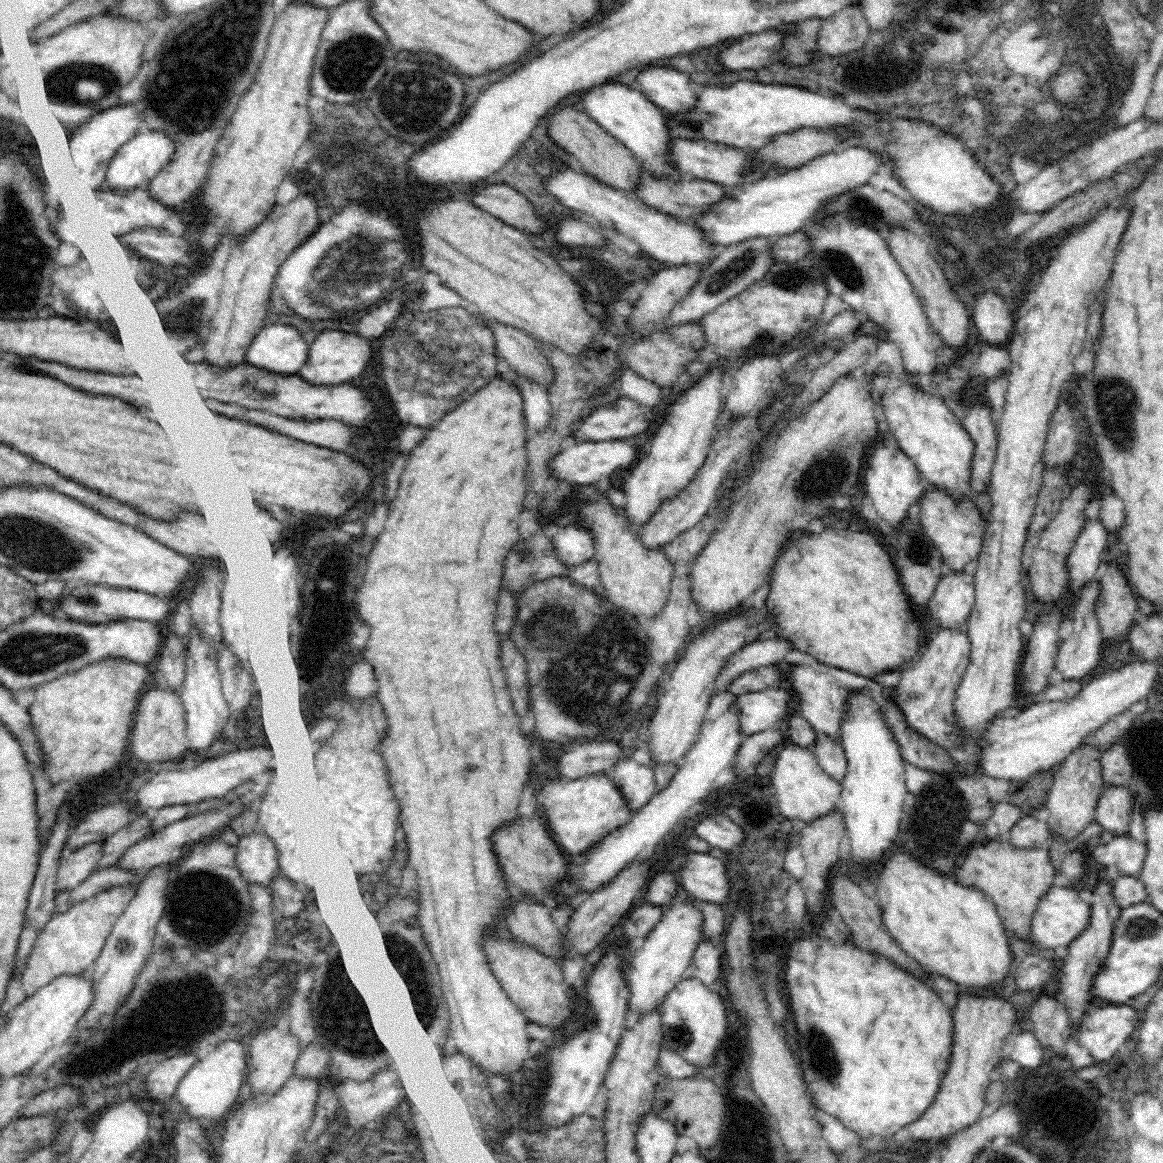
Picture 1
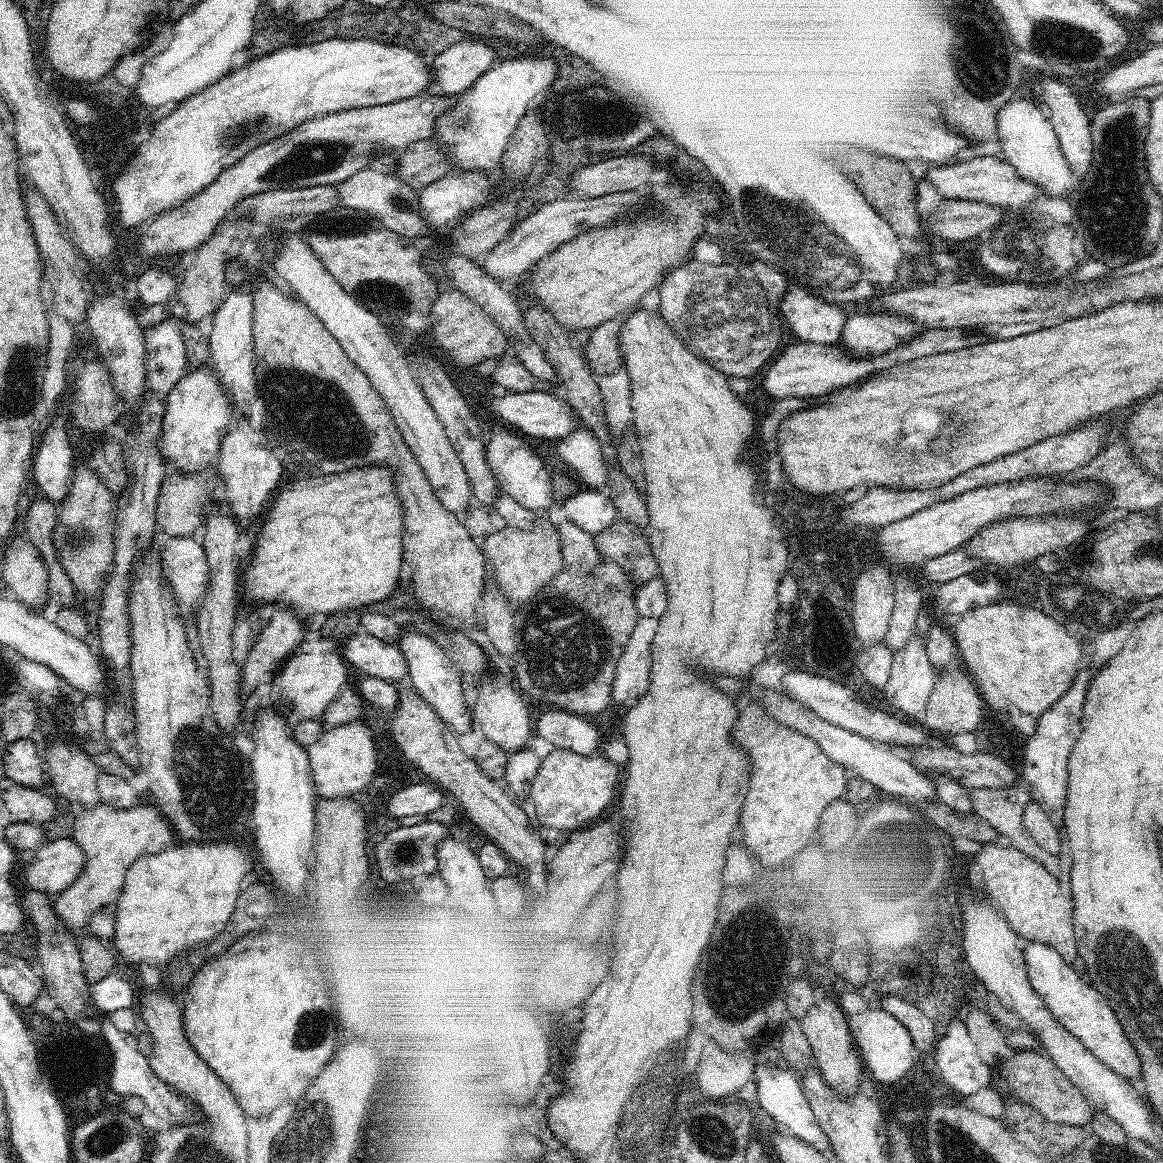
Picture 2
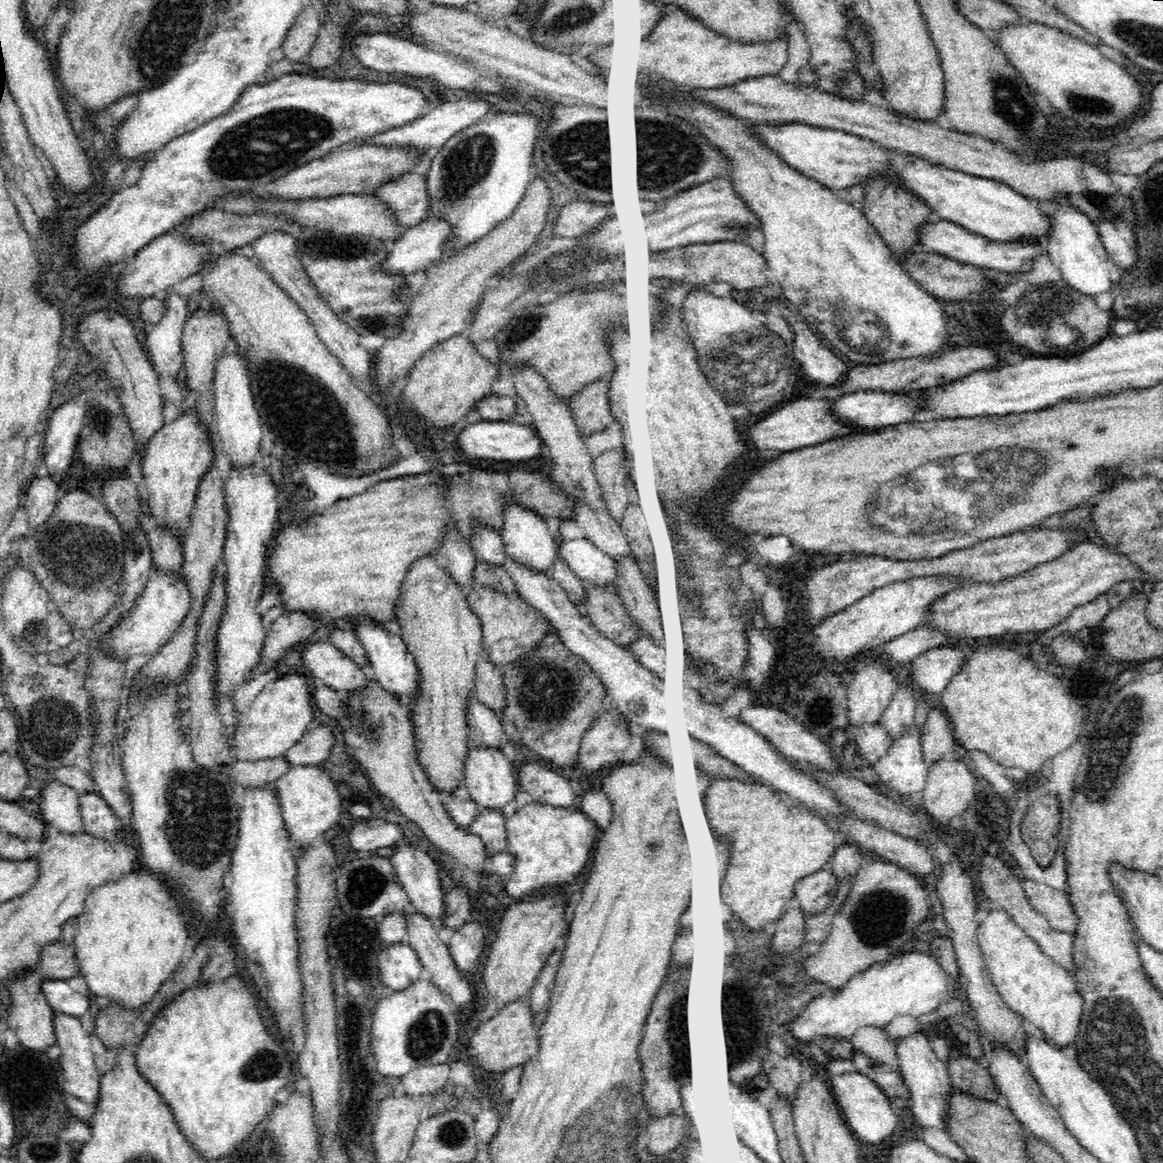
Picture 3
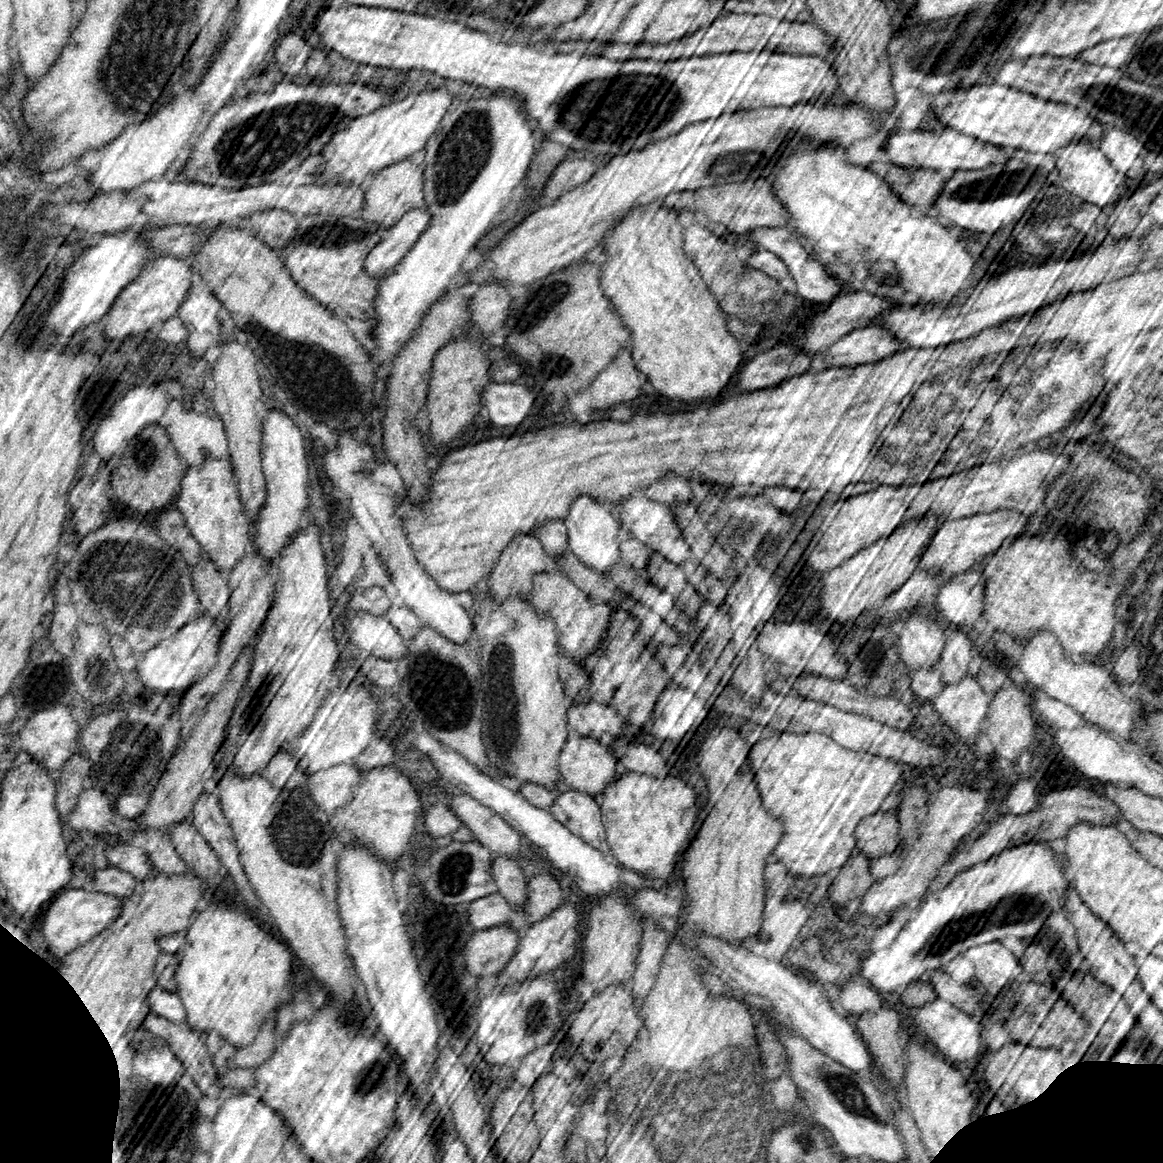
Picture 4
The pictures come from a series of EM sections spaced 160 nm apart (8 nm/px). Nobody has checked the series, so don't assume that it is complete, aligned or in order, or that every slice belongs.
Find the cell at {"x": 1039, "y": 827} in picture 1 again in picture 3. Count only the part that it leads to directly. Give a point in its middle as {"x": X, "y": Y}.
{"x": 97, "y": 820}

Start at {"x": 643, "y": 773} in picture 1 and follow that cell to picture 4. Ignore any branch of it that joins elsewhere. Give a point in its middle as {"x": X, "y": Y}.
{"x": 580, "y": 812}

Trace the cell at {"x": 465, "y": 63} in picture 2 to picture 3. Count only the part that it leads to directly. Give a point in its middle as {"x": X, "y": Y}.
{"x": 429, "y": 134}

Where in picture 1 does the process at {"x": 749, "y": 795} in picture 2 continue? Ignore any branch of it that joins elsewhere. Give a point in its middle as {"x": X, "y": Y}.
{"x": 343, "y": 799}

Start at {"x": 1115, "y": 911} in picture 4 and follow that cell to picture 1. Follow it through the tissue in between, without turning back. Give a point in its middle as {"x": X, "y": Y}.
{"x": 70, "y": 942}

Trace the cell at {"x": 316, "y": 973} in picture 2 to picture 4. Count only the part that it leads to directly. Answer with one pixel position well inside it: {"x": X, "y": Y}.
{"x": 340, "y": 1094}

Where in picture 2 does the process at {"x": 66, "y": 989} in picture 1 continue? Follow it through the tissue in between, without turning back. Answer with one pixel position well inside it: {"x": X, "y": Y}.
{"x": 1084, "y": 1012}

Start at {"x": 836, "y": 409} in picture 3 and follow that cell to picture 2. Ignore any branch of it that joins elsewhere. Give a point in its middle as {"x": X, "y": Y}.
{"x": 873, "y": 334}

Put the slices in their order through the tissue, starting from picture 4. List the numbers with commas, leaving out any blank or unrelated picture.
4, 3, 2, 1

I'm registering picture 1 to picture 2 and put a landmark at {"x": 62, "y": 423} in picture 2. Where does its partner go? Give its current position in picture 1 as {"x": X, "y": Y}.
{"x": 1086, "y": 484}

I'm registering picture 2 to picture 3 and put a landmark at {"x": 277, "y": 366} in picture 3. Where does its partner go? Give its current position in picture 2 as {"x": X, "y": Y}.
{"x": 268, "y": 349}

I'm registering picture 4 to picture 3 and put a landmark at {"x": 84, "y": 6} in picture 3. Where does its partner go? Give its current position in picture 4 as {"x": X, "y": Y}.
{"x": 79, "y": 24}

